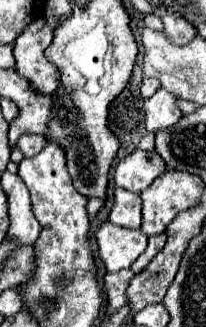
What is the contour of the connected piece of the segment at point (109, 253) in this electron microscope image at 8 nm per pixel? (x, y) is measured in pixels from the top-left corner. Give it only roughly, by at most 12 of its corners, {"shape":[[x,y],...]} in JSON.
{"shape":[[104,222],[96,240],[106,270],[130,268],[148,236]]}

